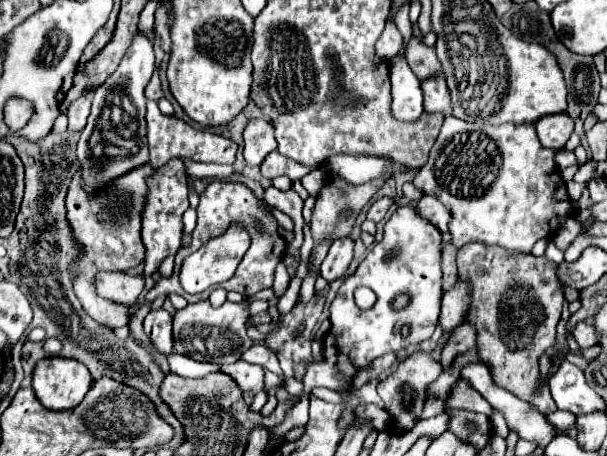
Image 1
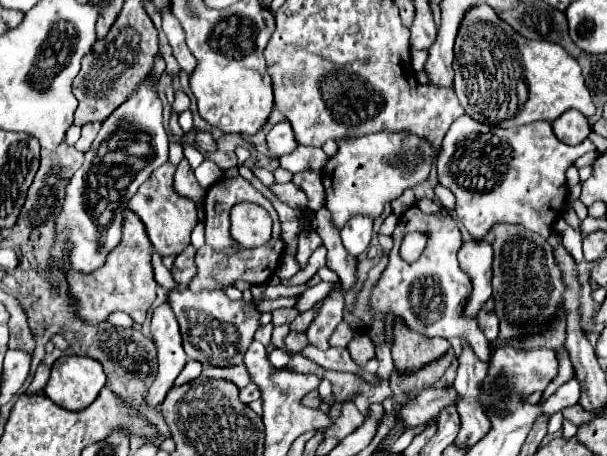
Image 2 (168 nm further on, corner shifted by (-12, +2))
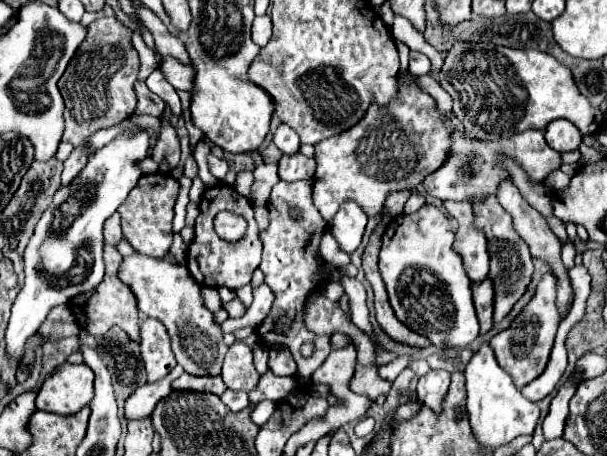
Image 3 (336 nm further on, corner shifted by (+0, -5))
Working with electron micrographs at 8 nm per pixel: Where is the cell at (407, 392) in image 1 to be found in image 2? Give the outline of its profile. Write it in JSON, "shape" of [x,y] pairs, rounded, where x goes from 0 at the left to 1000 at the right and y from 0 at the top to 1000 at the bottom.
{"shape":[[[659,697],[649,702],[646,724],[646,785],[659,816],[685,811],[735,776],[741,750],[735,741],[702,741],[679,728]]]}

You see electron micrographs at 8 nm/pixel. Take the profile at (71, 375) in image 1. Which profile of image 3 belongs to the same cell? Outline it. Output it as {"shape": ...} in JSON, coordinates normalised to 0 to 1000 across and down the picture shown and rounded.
{"shape":[[[102,796],[72,831],[59,871],[59,897],[96,910],[122,910],[152,879],[152,840],[155,822],[142,796]]]}

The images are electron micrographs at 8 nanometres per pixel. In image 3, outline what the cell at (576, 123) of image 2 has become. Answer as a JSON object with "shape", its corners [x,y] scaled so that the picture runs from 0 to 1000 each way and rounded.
{"shape":[[[916,261],[903,270],[896,292],[900,292],[900,314],[913,331],[932,336],[956,322],[956,287],[949,283],[946,270],[936,270],[936,261]]]}

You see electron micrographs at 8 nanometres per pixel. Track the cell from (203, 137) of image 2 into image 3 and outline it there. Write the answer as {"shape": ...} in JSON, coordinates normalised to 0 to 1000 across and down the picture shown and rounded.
{"shape":[[[349,336],[343,340],[343,362],[346,362],[346,379],[349,379],[353,388],[359,388],[362,397],[366,397],[366,393],[369,393],[369,384],[376,379],[376,357],[372,357],[369,349],[353,344]]]}

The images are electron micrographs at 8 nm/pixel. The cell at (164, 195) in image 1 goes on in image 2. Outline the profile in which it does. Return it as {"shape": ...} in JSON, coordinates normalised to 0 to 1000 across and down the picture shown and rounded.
{"shape":[[[280,355],[257,368],[257,377],[250,377],[250,386],[227,412],[224,430],[217,430],[211,443],[211,461],[217,461],[231,478],[254,548],[264,561],[297,557],[313,535],[313,509],[326,491],[323,447],[310,434],[297,434],[283,412],[287,373],[290,373],[290,364]]]}

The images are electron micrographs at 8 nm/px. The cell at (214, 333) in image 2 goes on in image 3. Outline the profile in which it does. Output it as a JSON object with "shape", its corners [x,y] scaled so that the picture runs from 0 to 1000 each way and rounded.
{"shape":[[[221,555],[217,564],[204,568],[198,586],[198,612],[217,629],[227,678],[237,682],[244,695],[270,708],[283,743],[283,770],[290,779],[290,792],[303,805],[306,818],[362,822],[376,757],[369,757],[369,730],[353,704],[353,691],[336,669],[329,625],[316,612],[306,586],[297,586],[273,568],[250,568]]]}

